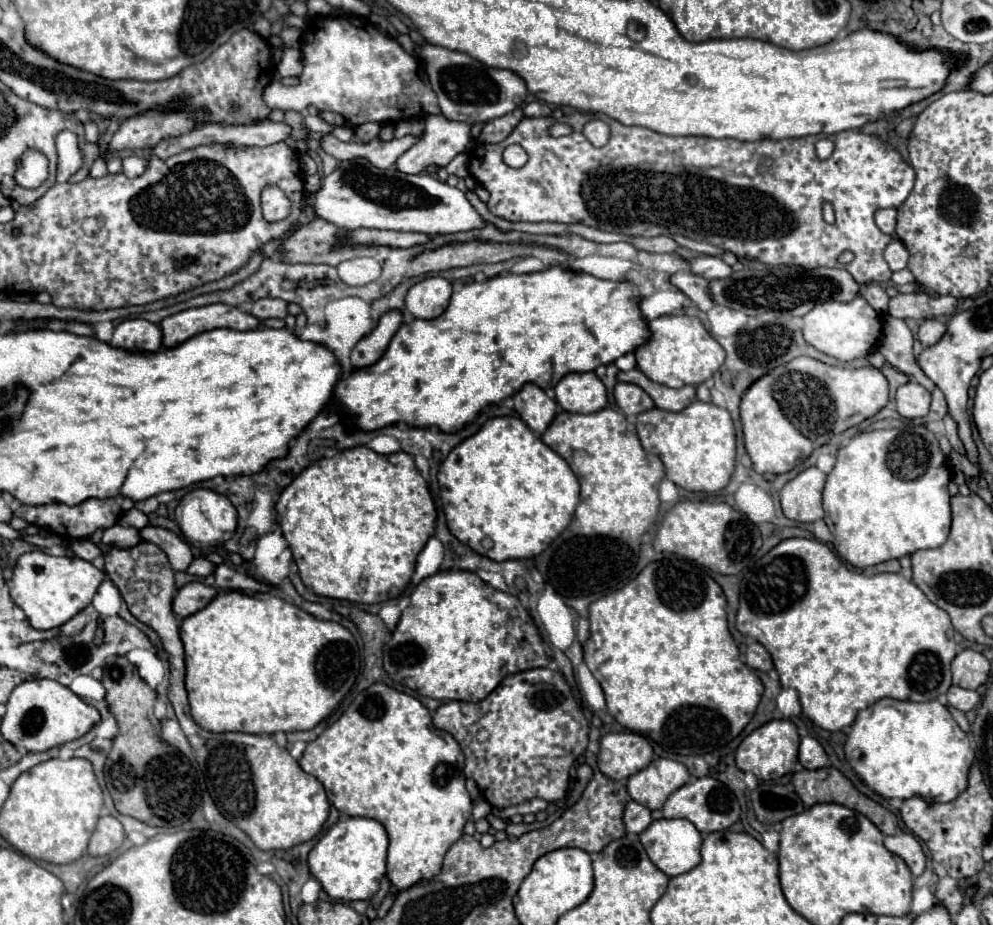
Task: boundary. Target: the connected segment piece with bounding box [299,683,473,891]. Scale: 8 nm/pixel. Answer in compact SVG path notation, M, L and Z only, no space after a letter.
M375 683L357 695L349 709L307 745L299 765L305 773L323 783L329 801L341 813L377 819L387 829L387 879L391 887L405 891L423 879L437 877L441 873L443 855L463 835L463 827L469 821L473 803L465 789L461 761L463 753L457 741L451 735L449 741L445 741L445 737L437 733L431 723L429 709L419 699L395 691L385 683Z

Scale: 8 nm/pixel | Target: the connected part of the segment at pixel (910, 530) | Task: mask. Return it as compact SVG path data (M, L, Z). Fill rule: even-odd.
M927 427L877 429L853 437L839 449L837 463L827 475L823 491L825 522L833 533L834 550L853 567L865 569L889 559L901 559L919 549L941 547L951 529L949 479L951 471L947 469L945 455L939 449L937 437Z

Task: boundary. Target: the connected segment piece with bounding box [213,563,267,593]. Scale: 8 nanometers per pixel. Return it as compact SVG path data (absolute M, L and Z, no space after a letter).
M225 563L217 565L215 567L215 585L219 589L229 589L229 591L245 591L245 593L251 593L251 591L267 591L267 587L259 581L255 581L253 577L249 577L247 573L239 571L239 569L233 569Z

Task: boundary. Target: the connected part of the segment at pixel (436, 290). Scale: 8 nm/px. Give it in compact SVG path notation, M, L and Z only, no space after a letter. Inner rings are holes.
M425 277L417 285L413 285L405 297L405 307L417 319L437 319L445 307L449 305L453 287L443 277Z

